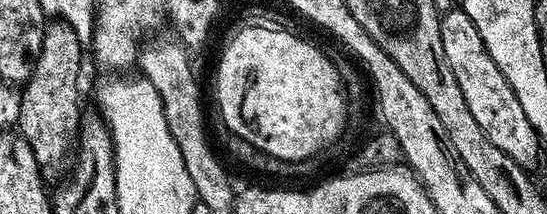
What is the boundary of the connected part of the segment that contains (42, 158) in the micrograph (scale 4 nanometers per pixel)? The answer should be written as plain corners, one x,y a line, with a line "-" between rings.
52,21
45,26
42,53
34,73
19,92
21,113
18,124
20,134
34,151
34,161
40,166
40,176
45,184
52,185
69,174
78,147
82,126
80,119
80,62
86,59
82,40
62,21

